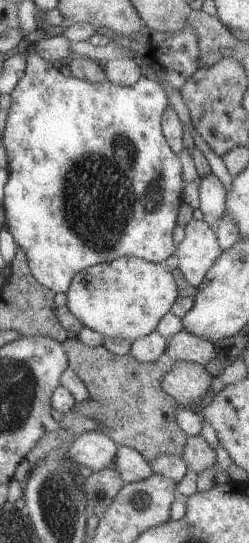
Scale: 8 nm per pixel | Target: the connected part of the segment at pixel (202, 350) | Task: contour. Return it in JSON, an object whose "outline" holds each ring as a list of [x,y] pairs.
{"outline":[[[184,329],[168,339],[165,353],[174,362],[188,360],[203,367],[210,359],[216,356],[213,350],[213,342],[191,335]]]}

